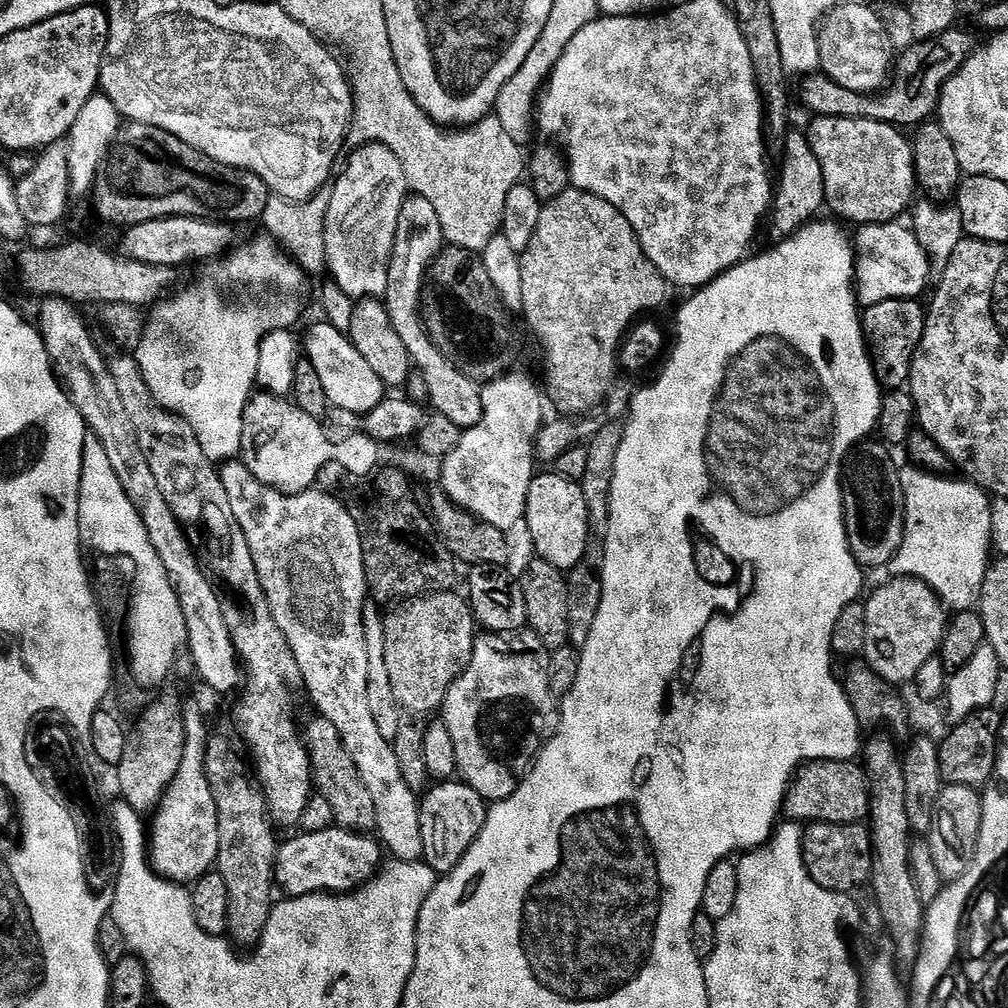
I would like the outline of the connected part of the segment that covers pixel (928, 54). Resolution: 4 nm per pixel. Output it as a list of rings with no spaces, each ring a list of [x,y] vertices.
[[[953,26],[941,36],[935,36],[932,40],[921,40],[913,43],[913,45],[913,48],[906,49],[901,56],[899,53],[898,59],[895,61],[894,80],[896,76],[896,84],[889,83],[879,94],[865,94],[854,90],[846,90],[842,86],[838,86],[838,82],[834,82],[828,76],[813,74],[805,76],[799,81],[800,100],[812,111],[811,115],[813,117],[870,118],[874,122],[886,122],[897,126],[905,126],[904,124],[919,126],[931,121],[937,115],[940,107],[940,95],[946,82],[965,64],[968,57],[976,51],[978,41],[970,33],[963,32],[960,26]]]

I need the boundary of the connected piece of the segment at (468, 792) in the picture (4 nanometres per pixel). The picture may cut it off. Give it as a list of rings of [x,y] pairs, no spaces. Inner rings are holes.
[[[440,782],[429,790],[419,801],[420,829],[422,830],[422,846],[424,847],[423,863],[428,864],[437,874],[447,874],[456,868],[466,850],[476,841],[482,826],[488,817],[489,805],[473,790],[469,784],[463,782]]]

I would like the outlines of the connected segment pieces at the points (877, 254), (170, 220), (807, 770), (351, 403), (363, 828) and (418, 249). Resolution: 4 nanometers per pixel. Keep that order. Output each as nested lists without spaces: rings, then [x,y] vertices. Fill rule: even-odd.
[[[903,223],[863,225],[854,240],[856,251],[856,279],[854,286],[861,307],[890,300],[919,299],[928,284],[930,258],[922,250],[917,236]]]
[[[167,216],[150,222],[133,224],[120,240],[124,259],[146,262],[150,266],[179,269],[180,264],[196,264],[199,260],[223,257],[237,243],[237,229],[222,220],[201,220],[198,216]]]
[[[812,760],[802,764],[784,796],[783,811],[789,821],[799,824],[857,824],[870,814],[871,793],[867,775],[855,763]]]
[[[318,320],[312,325],[305,338],[305,359],[308,365],[317,373],[327,403],[350,414],[365,416],[381,403],[386,396],[386,386],[375,374],[374,370],[367,365],[356,347],[345,333],[342,333],[325,320]]]
[[[317,715],[315,719],[302,728],[302,739],[308,750],[315,791],[330,804],[332,819],[339,827],[348,828],[352,832],[371,833],[376,827],[376,815],[362,778],[334,726],[330,726],[325,716]]]
[[[405,196],[396,219],[392,257],[388,259],[388,288],[384,291],[382,303],[390,314],[394,334],[398,334],[398,338],[402,340],[402,346],[408,351],[408,358],[415,371],[425,382],[427,403],[436,407],[433,408],[435,415],[445,416],[450,422],[454,422],[454,426],[465,430],[474,427],[480,416],[481,391],[477,381],[462,375],[460,369],[448,363],[433,337],[424,331],[424,322],[420,319],[420,292],[424,288],[424,277],[445,244],[438,214],[434,214],[434,206],[430,206],[430,202],[426,202],[426,198],[421,196]]]

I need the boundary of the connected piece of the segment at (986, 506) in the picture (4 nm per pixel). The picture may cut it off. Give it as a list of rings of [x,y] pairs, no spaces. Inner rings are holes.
[[[907,466],[900,472],[900,480],[898,476],[898,492],[902,497],[902,509],[904,512],[904,537],[898,546],[898,550],[894,554],[890,565],[890,572],[893,577],[907,578],[910,580],[921,580],[927,588],[935,592],[940,598],[941,604],[952,610],[972,610],[977,607],[980,591],[982,590],[982,582],[984,576],[988,573],[990,563],[990,555],[988,556],[988,548],[993,547],[992,543],[992,504],[990,503],[989,493],[978,487],[976,484],[969,482],[967,479],[947,480],[949,477],[944,474],[937,474],[931,470],[925,470],[919,466]]]

